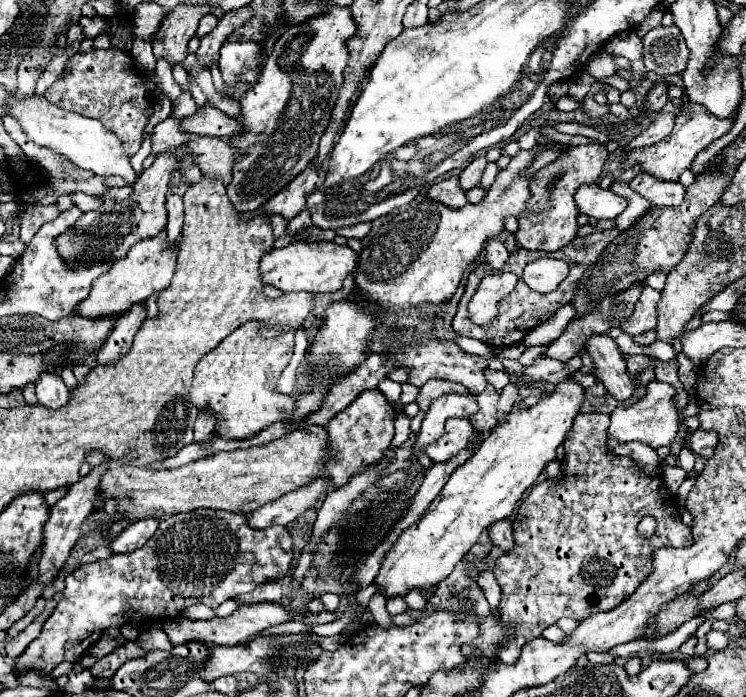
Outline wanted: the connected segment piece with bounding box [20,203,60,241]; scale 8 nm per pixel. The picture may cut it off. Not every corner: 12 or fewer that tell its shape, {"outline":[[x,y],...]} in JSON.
{"outline":[[56,203],[28,205],[20,215],[20,241],[58,215]]}

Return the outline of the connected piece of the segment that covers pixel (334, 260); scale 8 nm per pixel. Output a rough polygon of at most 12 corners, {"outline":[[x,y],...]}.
{"outline":[[332,241],[290,243],[260,261],[284,293],[332,293],[358,255]]}

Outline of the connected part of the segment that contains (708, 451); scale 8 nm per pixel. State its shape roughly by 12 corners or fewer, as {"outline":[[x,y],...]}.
{"outline":[[702,431],[686,437],[686,447],[702,457],[712,457],[716,433]]}

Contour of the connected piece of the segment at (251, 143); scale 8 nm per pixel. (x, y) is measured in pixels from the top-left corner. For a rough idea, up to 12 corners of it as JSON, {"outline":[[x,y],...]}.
{"outline":[[356,21],[276,41],[240,97],[228,197],[260,209],[318,155]]}

